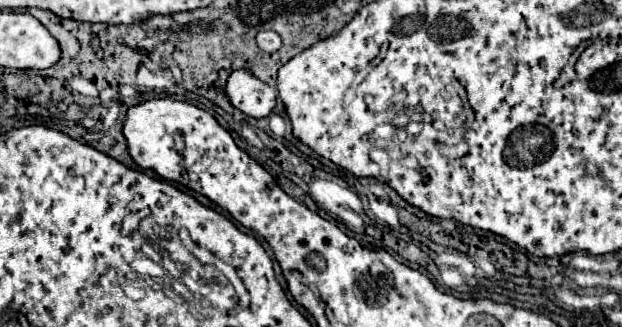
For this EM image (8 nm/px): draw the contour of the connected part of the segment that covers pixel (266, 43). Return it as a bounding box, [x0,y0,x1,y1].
[257,31,283,53]

